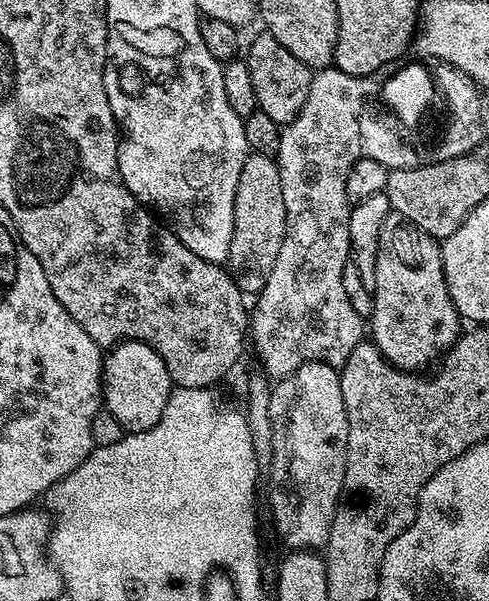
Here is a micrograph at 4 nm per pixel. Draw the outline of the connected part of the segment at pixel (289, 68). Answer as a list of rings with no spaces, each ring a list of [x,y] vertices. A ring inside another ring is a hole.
[[[267,30],[261,31],[261,36],[256,36],[252,40],[252,45],[246,53],[250,79],[254,82],[254,98],[259,111],[266,113],[269,118],[274,118],[274,122],[281,126],[294,122],[306,106],[306,94],[310,94],[310,82],[314,75],[313,69],[308,68],[278,38],[274,38]]]

